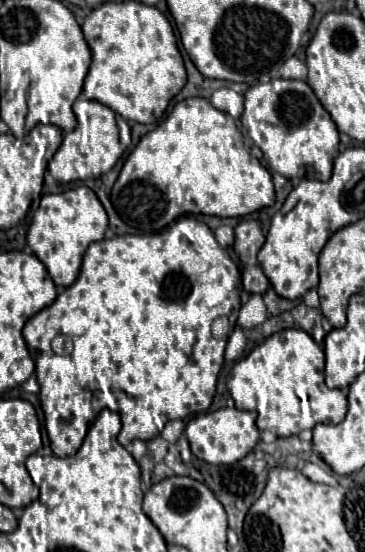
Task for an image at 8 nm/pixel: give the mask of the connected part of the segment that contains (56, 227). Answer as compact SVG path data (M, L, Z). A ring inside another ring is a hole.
M78 186L60 194L42 196L40 208L36 210L28 228L28 246L44 262L54 284L60 288L68 288L80 274L86 248L92 242L104 240L106 228L108 216L98 196L88 186Z

